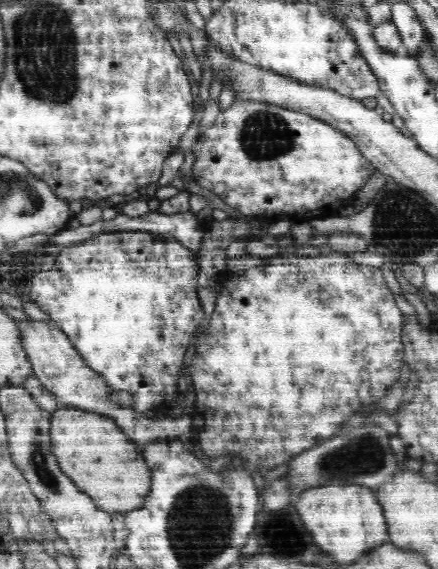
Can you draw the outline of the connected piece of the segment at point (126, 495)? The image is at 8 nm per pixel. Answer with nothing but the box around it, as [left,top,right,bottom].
[50,408,150,515]

